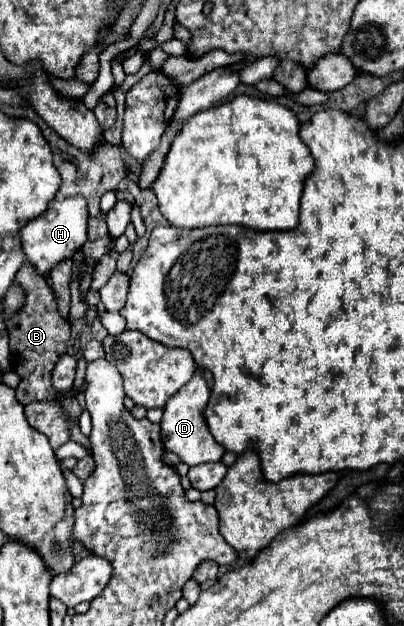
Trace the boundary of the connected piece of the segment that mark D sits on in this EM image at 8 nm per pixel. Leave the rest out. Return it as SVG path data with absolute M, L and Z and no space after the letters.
M196 368L192 380L186 386L182 386L180 392L176 392L164 406L164 418L160 422L164 448L178 454L182 462L188 466L198 466L204 462L218 462L224 454L224 448L214 440L214 436L210 434L206 426L204 410L208 406L208 398L210 398L210 390L204 380L204 370Z

